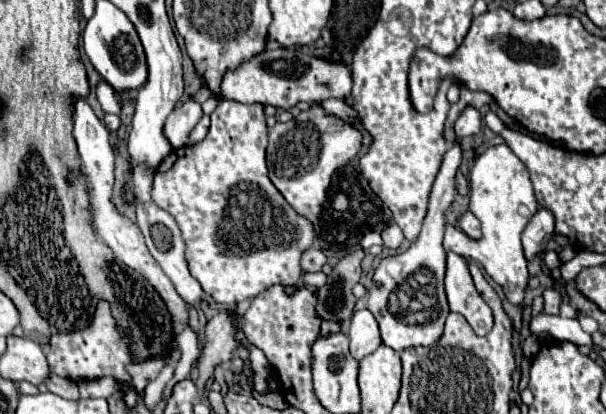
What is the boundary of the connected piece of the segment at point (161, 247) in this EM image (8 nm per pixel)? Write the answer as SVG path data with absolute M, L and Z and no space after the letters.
M138 163L138 165L132 167L132 189L134 189L134 197L136 197L136 223L146 237L148 251L160 263L164 273L170 277L176 291L180 293L180 297L184 297L190 305L194 301L208 301L210 307L214 307L214 309L232 311L234 307L216 303L216 301L212 301L212 297L206 297L206 293L202 293L202 287L198 285L198 281L194 281L194 277L190 277L190 271L188 271L188 265L186 265L186 259L184 259L184 241L182 241L180 229L178 229L174 217L154 203L154 199L152 199L152 179L154 179L154 169L148 167L146 163Z

